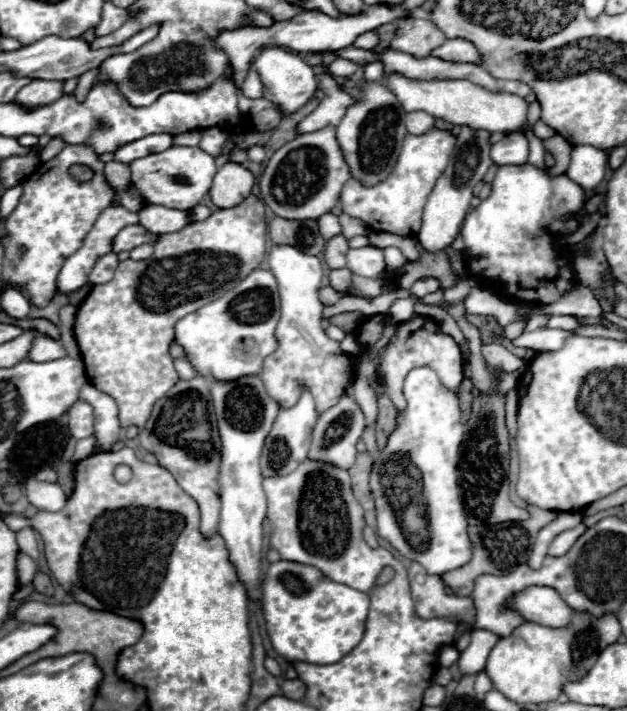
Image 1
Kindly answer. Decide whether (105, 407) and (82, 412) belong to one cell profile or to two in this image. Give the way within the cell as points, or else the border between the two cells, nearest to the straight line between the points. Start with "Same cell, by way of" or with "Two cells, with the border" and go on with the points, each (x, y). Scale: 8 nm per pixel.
Two cells, with the border (79, 400), (88, 402), (93, 407), (95, 413), (95, 425), (93, 436)

